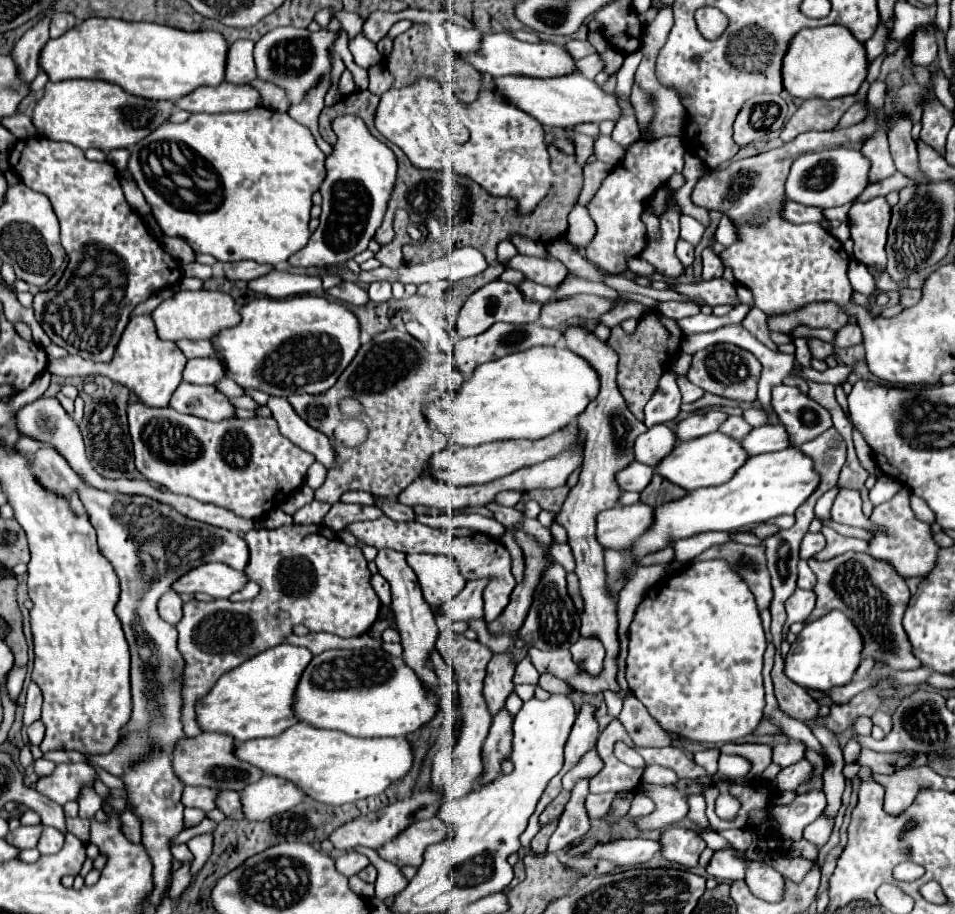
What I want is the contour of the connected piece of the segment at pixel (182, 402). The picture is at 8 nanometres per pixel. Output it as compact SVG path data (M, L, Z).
M181 382L173 392L169 406L177 412L205 418L211 422L219 422L235 416L235 406L223 392L217 390L215 384L197 386L197 384Z

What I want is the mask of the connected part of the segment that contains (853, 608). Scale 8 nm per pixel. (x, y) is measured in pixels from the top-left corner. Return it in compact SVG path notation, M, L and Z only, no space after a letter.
M845 552L831 560L807 560L809 568L817 576L817 606L809 620L817 620L831 610L841 610L853 624L857 624L863 636L863 658L875 658L875 666L893 670L915 670L921 668L921 660L915 658L911 642L901 626L905 606L911 598L905 578L895 574L889 562L879 562L867 552Z

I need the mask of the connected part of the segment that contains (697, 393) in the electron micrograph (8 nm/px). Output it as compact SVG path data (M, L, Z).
M679 376L679 388L681 388L681 396L683 396L683 404L689 404L689 402L695 402L703 396L703 390L699 390L699 386L691 384L685 376Z

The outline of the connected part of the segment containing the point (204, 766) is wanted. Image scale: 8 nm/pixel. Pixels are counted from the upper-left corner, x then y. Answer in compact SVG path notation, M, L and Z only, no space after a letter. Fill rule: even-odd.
M203 732L195 738L181 738L173 750L175 776L181 778L185 786L207 786L207 788L239 792L247 784L257 782L263 774L255 766L249 766L247 762L239 762L233 756L233 748L235 748L235 740L215 732Z

